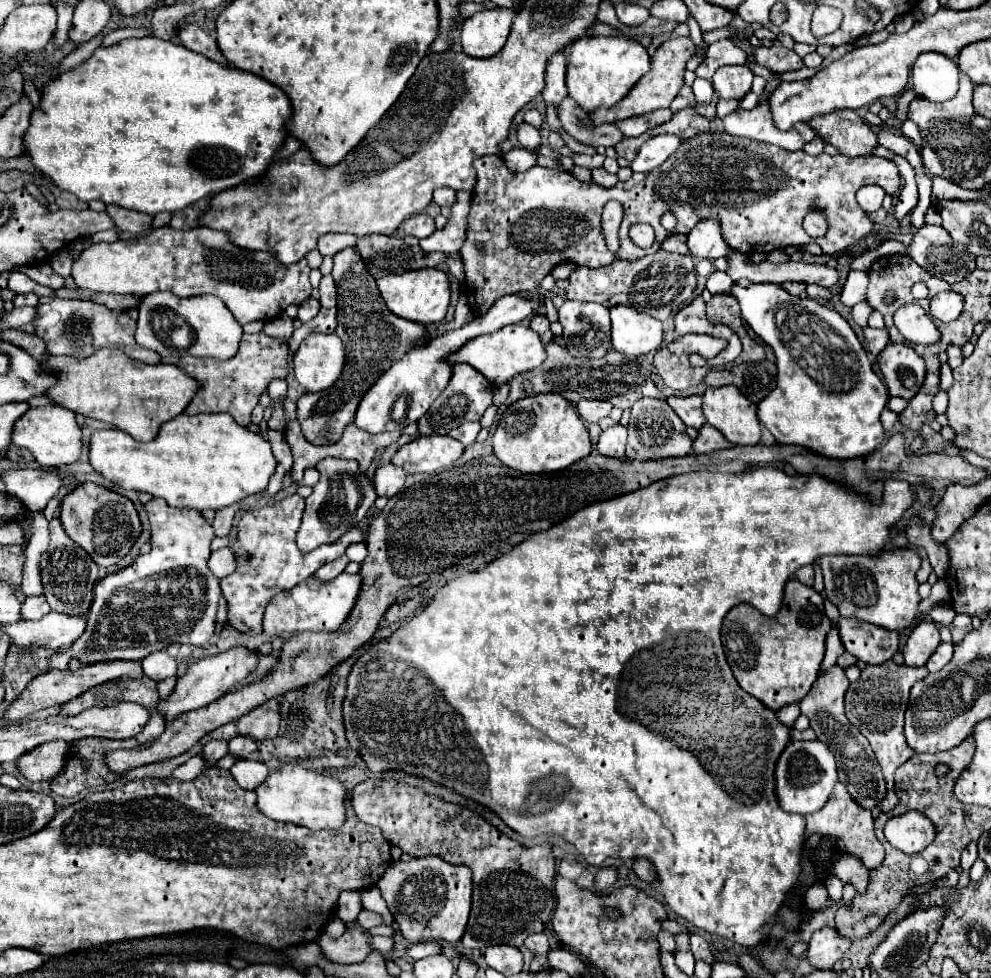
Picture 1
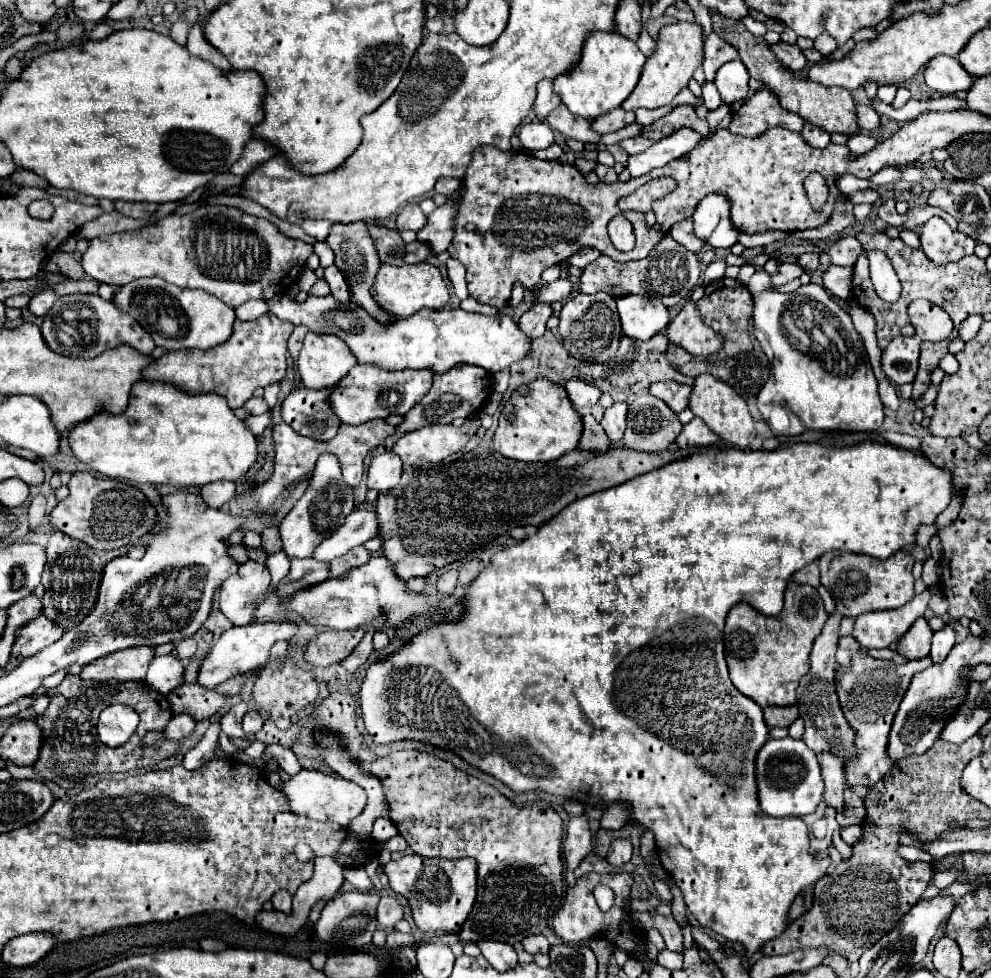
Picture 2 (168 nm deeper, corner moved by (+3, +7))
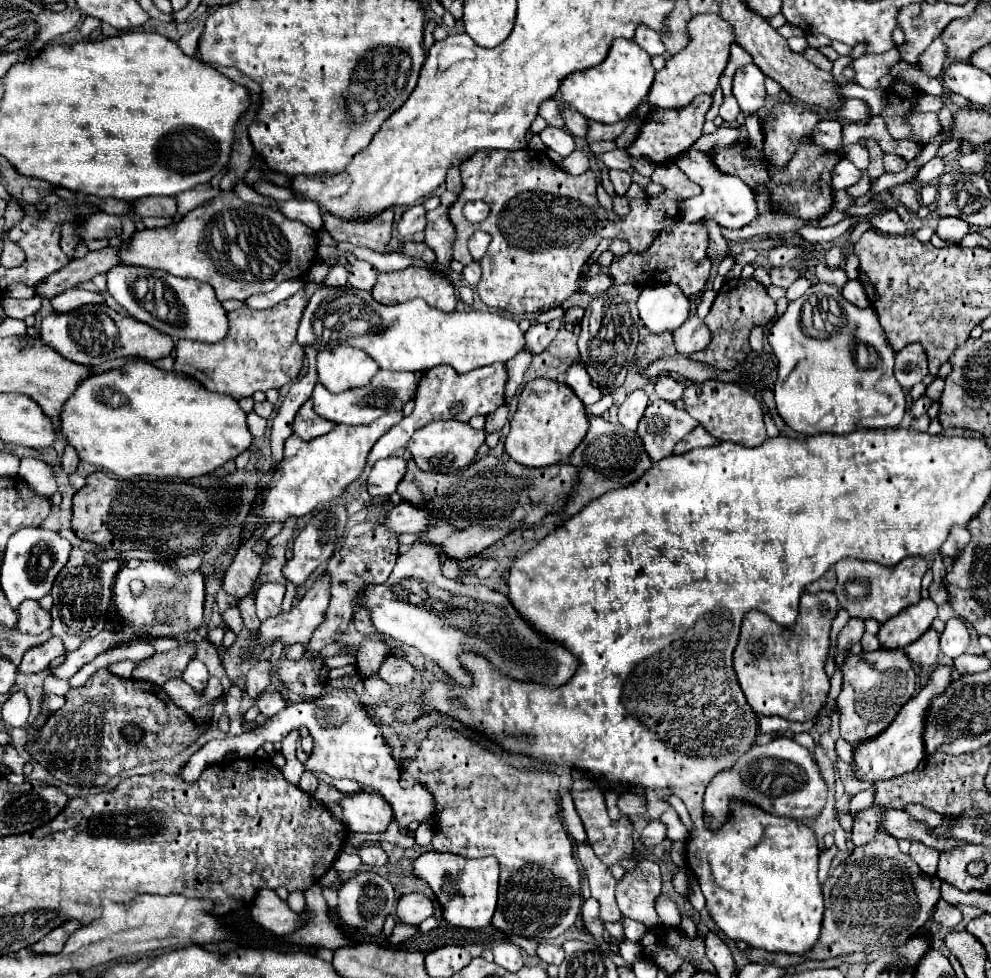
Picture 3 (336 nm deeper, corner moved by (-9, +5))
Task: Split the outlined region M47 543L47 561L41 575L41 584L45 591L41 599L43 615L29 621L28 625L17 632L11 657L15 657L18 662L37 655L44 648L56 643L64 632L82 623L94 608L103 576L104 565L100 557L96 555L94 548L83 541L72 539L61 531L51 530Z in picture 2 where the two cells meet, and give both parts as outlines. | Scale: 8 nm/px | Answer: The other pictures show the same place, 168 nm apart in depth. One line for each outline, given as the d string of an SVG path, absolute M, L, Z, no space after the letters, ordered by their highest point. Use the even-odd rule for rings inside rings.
M51 530L47 543L47 561L41 575L41 584L45 591L41 599L42 613L66 632L82 623L94 608L104 565L94 548L61 531Z
M44 614L39 615L17 632L11 649L11 657L15 657L18 662L21 662L28 657L37 655L44 648L56 643L64 632Z

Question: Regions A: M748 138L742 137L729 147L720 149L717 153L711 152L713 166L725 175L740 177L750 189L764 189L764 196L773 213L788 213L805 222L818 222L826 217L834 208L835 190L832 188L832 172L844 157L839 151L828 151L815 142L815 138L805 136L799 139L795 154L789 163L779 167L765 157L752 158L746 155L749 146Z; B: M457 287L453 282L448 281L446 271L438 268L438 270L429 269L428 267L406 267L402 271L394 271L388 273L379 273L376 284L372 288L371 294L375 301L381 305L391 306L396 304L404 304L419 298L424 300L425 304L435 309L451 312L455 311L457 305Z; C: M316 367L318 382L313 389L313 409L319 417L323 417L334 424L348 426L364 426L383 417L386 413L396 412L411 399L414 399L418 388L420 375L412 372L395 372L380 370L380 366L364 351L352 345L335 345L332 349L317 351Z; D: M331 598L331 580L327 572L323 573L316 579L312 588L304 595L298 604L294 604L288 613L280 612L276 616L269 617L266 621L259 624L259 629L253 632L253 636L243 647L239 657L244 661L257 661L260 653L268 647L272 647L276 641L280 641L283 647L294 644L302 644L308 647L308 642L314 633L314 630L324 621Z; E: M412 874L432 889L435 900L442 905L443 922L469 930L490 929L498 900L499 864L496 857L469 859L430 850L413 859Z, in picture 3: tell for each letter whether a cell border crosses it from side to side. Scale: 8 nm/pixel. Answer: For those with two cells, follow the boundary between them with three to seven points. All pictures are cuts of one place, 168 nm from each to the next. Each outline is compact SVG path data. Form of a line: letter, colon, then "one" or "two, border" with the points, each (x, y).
A: one
B: one
C: two, border (381, 370), (366, 384), (349, 387), (334, 393), (318, 382)
D: one
E: one

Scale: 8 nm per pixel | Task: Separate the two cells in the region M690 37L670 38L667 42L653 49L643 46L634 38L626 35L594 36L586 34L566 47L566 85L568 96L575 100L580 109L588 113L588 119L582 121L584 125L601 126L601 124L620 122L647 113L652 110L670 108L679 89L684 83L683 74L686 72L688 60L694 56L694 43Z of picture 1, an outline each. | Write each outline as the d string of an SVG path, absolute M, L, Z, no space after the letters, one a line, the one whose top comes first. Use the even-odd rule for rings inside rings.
M586 34L568 45L565 51L568 96L586 113L594 113L602 106L618 105L651 68L651 50L626 35Z
M682 36L670 38L670 40L661 44L659 48L653 49L650 55L650 72L637 81L634 89L631 89L630 93L627 93L626 97L618 102L618 105L602 106L600 109L595 109L594 113L588 113L588 119L581 123L601 126L601 124L620 122L620 120L626 118L651 113L652 110L670 108L670 104L676 98L684 83L685 64L694 56L694 43L691 40L690 37Z

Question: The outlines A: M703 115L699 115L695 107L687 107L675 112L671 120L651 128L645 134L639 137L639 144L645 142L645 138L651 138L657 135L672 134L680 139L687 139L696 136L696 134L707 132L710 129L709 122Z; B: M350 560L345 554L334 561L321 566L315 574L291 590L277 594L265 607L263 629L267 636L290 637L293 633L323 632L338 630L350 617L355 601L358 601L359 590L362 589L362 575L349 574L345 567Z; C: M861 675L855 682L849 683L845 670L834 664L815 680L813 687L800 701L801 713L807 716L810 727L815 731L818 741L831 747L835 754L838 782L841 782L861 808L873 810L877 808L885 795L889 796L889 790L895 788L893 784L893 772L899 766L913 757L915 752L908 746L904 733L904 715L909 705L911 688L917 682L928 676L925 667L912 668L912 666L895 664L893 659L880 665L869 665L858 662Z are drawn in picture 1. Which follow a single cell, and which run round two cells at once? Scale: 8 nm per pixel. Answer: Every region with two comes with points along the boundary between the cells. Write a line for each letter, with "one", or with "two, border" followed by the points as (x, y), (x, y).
A: one
B: two, border (344, 571), (327, 581), (320, 580), (313, 575)
C: two, border (849, 683), (843, 696), (846, 718), (868, 741), (874, 757), (881, 766), (886, 794)

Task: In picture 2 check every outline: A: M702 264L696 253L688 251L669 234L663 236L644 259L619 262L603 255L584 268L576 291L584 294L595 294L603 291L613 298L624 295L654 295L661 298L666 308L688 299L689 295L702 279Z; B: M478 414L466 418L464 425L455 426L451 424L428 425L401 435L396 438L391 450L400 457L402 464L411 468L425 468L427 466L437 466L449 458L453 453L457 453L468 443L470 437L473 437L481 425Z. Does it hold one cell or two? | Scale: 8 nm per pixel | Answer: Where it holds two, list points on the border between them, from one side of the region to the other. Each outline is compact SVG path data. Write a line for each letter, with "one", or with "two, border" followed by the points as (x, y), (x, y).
A: one
B: one

